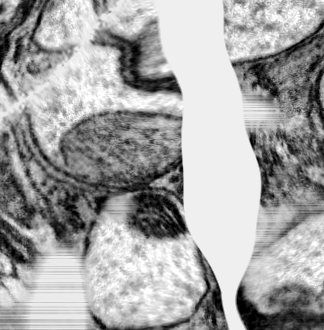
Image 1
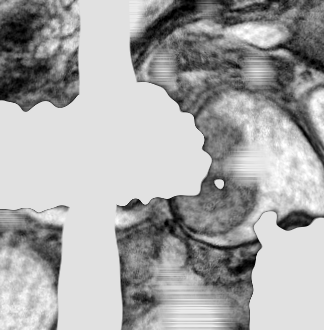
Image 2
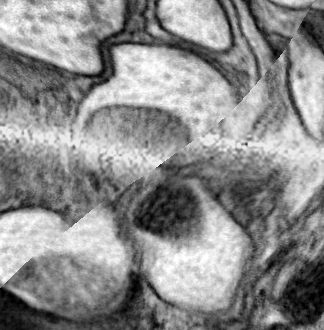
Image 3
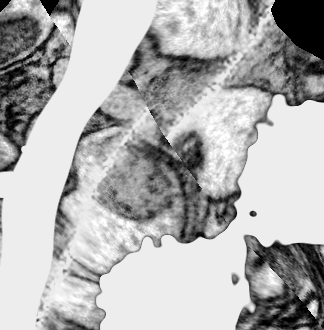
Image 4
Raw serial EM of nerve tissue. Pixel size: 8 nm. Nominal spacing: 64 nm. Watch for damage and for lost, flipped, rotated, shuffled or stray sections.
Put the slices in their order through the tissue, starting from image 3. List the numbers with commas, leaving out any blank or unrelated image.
3, 1, 2, 4

